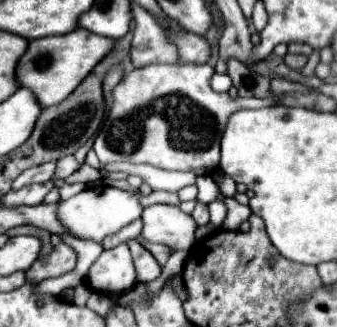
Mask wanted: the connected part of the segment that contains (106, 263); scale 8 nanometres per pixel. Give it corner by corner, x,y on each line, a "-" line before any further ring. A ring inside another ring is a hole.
126,243
106,249
90,267
88,281
94,291
104,295
122,295
124,291
132,289
136,279
134,261

